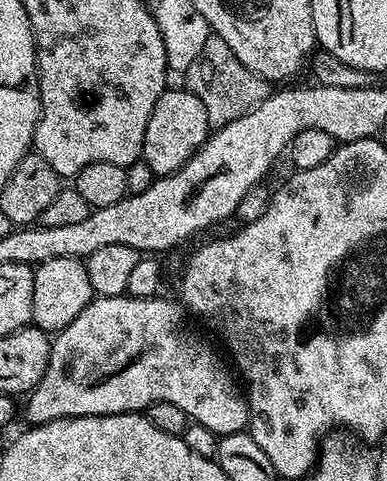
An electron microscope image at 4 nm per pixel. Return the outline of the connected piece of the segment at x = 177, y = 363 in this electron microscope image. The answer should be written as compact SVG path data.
M128 293L97 297L94 298L92 303L88 303L85 306L83 313L79 313L79 317L75 317L75 321L71 321L71 325L67 325L63 330L56 332L49 349L49 364L47 365L47 369L43 373L39 385L28 392L27 398L24 400L26 403L23 403L23 419L25 415L26 424L36 425L39 423L50 423L56 419L74 419L80 415L124 415L126 413L141 413L155 401L171 401L171 405L179 405L179 409L183 409L183 413L188 415L192 422L198 423L199 425L207 425L207 429L211 429L219 437L222 435L234 435L237 431L245 431L249 426L249 400L243 394L234 372L227 366L224 358L221 360L217 356L216 349L203 336L196 335L185 324L187 315L180 302L173 300L172 303L169 299L161 298L140 299Z

